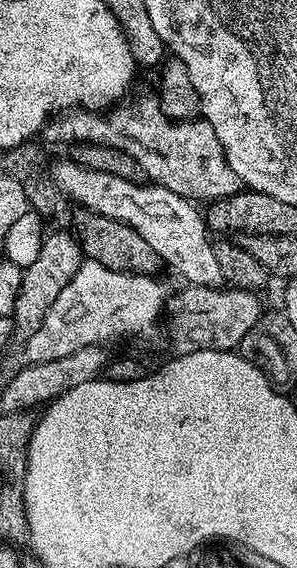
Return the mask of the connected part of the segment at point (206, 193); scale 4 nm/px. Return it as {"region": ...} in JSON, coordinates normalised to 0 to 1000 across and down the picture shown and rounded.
{"region":[[[515,167],[455,183],[421,183],[374,188],[354,201],[279,202],[290,204],[279,211],[209,211],[195,218],[195,239],[209,246],[276,246],[404,264],[478,294],[495,319],[552,327],[579,335],[579,342],[606,342],[643,356],[751,352],[818,336],[815,315],[768,289],[754,257],[741,257],[741,243],[727,243],[727,229],[714,229],[697,211],[579,213],[545,199]]]}

